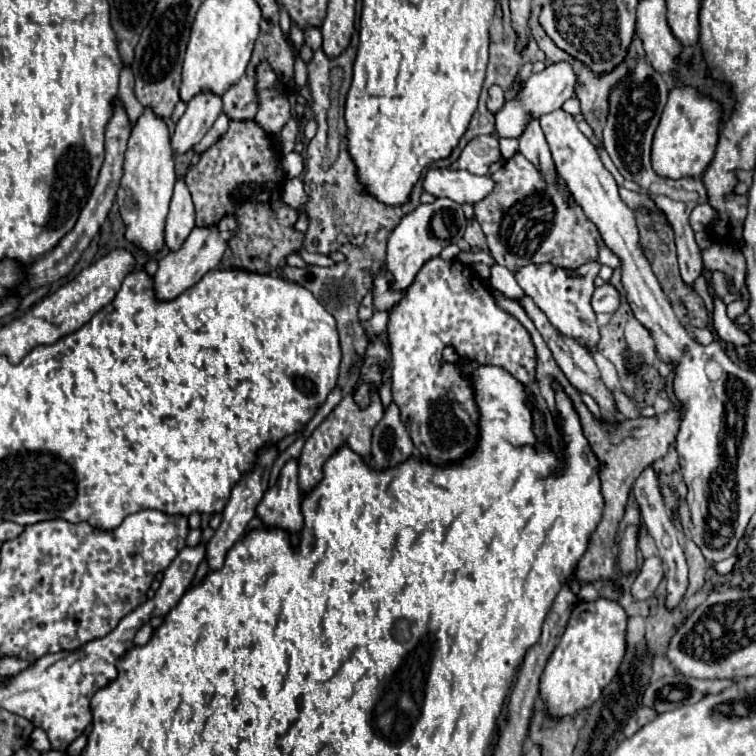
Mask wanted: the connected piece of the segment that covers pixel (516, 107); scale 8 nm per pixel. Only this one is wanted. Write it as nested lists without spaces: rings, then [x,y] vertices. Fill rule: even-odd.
[[[568,61],[552,63],[542,73],[532,75],[524,83],[524,89],[520,89],[518,95],[512,101],[508,101],[496,113],[496,133],[498,133],[498,137],[514,137],[514,139],[520,137],[526,123],[532,117],[540,117],[544,113],[552,113],[554,109],[562,107],[562,103],[574,95],[574,85],[576,85],[576,73],[574,73],[574,69],[572,69],[572,65]]]

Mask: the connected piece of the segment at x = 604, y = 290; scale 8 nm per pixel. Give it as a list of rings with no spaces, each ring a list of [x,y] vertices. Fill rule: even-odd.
[[[610,283],[596,287],[592,295],[592,309],[596,313],[614,313],[620,307],[620,293]]]

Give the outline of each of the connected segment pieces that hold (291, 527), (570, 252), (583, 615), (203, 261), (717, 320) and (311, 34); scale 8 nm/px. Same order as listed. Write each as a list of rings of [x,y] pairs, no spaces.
[[[290,459],[278,477],[274,489],[262,497],[256,513],[266,527],[282,527],[292,533],[292,543],[298,543],[298,531],[304,523],[300,513],[300,487],[298,487],[298,461]]]
[[[522,153],[510,157],[496,173],[490,175],[496,189],[474,205],[476,221],[488,239],[488,249],[498,265],[508,267],[512,273],[528,263],[552,263],[560,267],[580,267],[598,259],[598,249],[604,245],[596,225],[584,217],[584,211],[576,203],[576,209],[568,205],[568,187],[560,177],[560,185],[552,185],[540,177],[536,169]]]
[[[602,597],[578,603],[572,609],[566,631],[550,655],[540,679],[540,695],[546,701],[550,715],[574,715],[600,697],[602,689],[614,679],[624,659],[626,619],[628,617],[618,601]]]
[[[222,217],[220,225],[216,225],[216,229],[194,227],[178,251],[170,251],[168,255],[160,257],[158,271],[154,275],[154,289],[156,289],[158,299],[170,301],[170,299],[178,297],[180,293],[184,293],[186,289],[196,285],[204,273],[216,269],[220,263],[220,257],[224,255],[224,249],[228,245],[228,237],[232,237],[232,229],[236,229],[236,217]]]
[[[716,295],[714,297],[714,331],[716,335],[726,341],[726,343],[734,343],[736,347],[740,345],[750,345],[750,337],[746,333],[742,333],[728,317],[726,317],[726,303]]]
[[[308,27],[308,29],[304,31],[304,41],[306,41],[306,45],[308,45],[312,51],[320,49],[320,47],[322,47],[322,33],[320,33],[320,29],[318,29],[318,27]]]

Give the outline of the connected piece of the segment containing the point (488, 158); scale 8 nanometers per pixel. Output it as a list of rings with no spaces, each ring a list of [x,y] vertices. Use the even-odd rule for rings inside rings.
[[[495,135],[474,137],[460,153],[460,157],[450,165],[450,169],[464,169],[472,175],[488,175],[490,163],[502,159]]]

